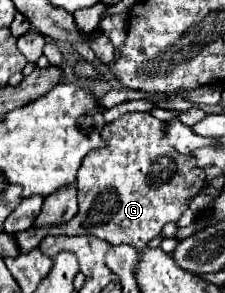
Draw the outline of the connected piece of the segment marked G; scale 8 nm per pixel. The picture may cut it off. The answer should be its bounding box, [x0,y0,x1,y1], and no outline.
[16,112,206,254]

